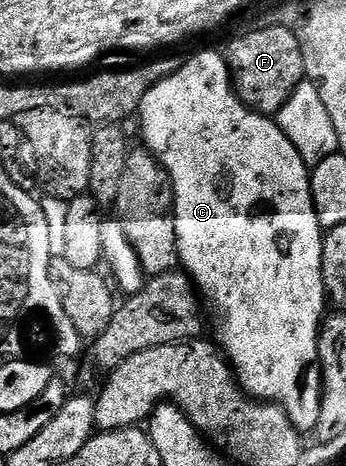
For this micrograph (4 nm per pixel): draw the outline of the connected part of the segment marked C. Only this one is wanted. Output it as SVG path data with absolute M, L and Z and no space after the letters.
M203 50L200 54L195 54L187 63L180 65L168 78L162 78L160 82L155 83L145 92L143 102L139 105L137 111L137 119L139 118L139 126L143 129L143 142L142 145L154 155L156 161L160 163L167 170L168 177L171 178L171 193L173 195L173 217L175 219L175 250L179 253L178 265L185 271L187 277L193 283L196 291L201 295L202 301L211 305L211 310L215 313L215 335L213 335L214 341L217 343L220 351L225 355L228 362L231 363L231 368L235 372L235 377L239 379L239 385L256 400L262 400L269 402L282 408L284 413L287 414L292 425L296 430L300 432L314 431L317 420L321 416L321 371L317 365L319 361L319 332L321 329L321 323L324 321L325 313L323 314L323 305L328 305L329 299L326 290L323 288L323 240L325 237L325 231L322 226L319 225L317 220L317 212L315 211L315 205L311 199L311 176L309 173L309 167L301 160L301 156L297 152L297 148L293 148L293 144L285 136L285 132L281 132L278 121L274 117L258 114L256 110L250 110L244 102L239 98L235 92L233 85L233 75L230 70L227 69L227 60L222 53L219 54L215 50Z

